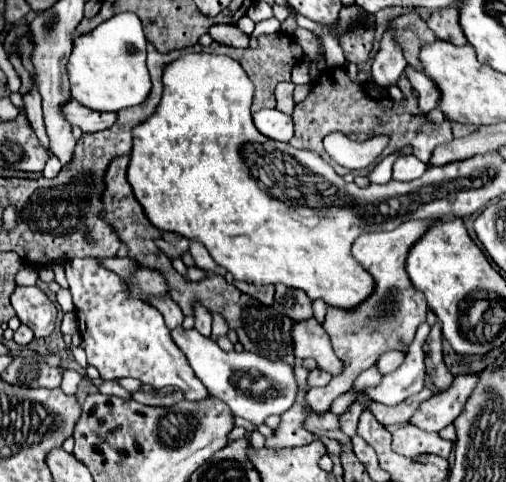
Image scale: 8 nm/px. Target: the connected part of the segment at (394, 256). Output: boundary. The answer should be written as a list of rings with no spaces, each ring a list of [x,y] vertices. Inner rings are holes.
[[[406,221],[394,231],[382,231],[382,233],[362,233],[354,245],[352,245],[352,255],[354,259],[374,277],[374,291],[356,307],[350,311],[342,311],[338,307],[328,307],[326,319],[322,327],[328,333],[334,353],[338,359],[344,361],[344,373],[333,376],[330,383],[325,387],[316,387],[308,389],[306,393],[306,409],[304,405],[294,405],[281,415],[281,422],[274,431],[274,437],[266,439],[268,447],[298,447],[306,445],[312,441],[312,433],[304,431],[304,417],[312,409],[314,413],[324,413],[328,411],[330,403],[352,389],[354,379],[358,377],[360,371],[366,367],[372,367],[378,357],[386,351],[392,349],[404,349],[412,343],[416,329],[426,321],[426,299],[424,295],[412,287],[404,261],[408,247],[412,247],[430,227],[430,221]]]

